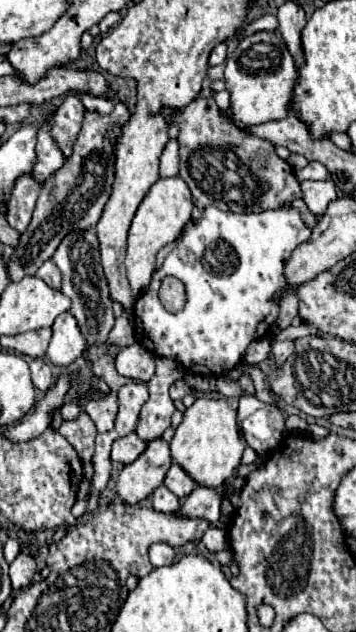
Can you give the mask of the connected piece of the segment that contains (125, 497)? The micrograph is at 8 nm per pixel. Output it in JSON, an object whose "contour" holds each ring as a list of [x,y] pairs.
{"contour":[[[163,439],[151,441],[141,457],[121,469],[117,477],[117,497],[129,505],[145,501],[163,483],[169,467],[169,445]]]}

